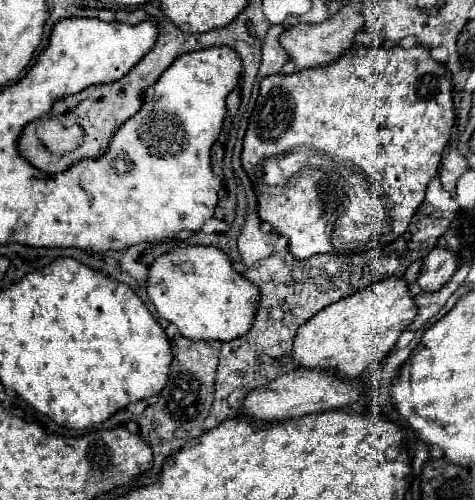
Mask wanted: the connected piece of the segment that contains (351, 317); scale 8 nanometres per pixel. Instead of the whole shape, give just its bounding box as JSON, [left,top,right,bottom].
[293,278,417,380]

